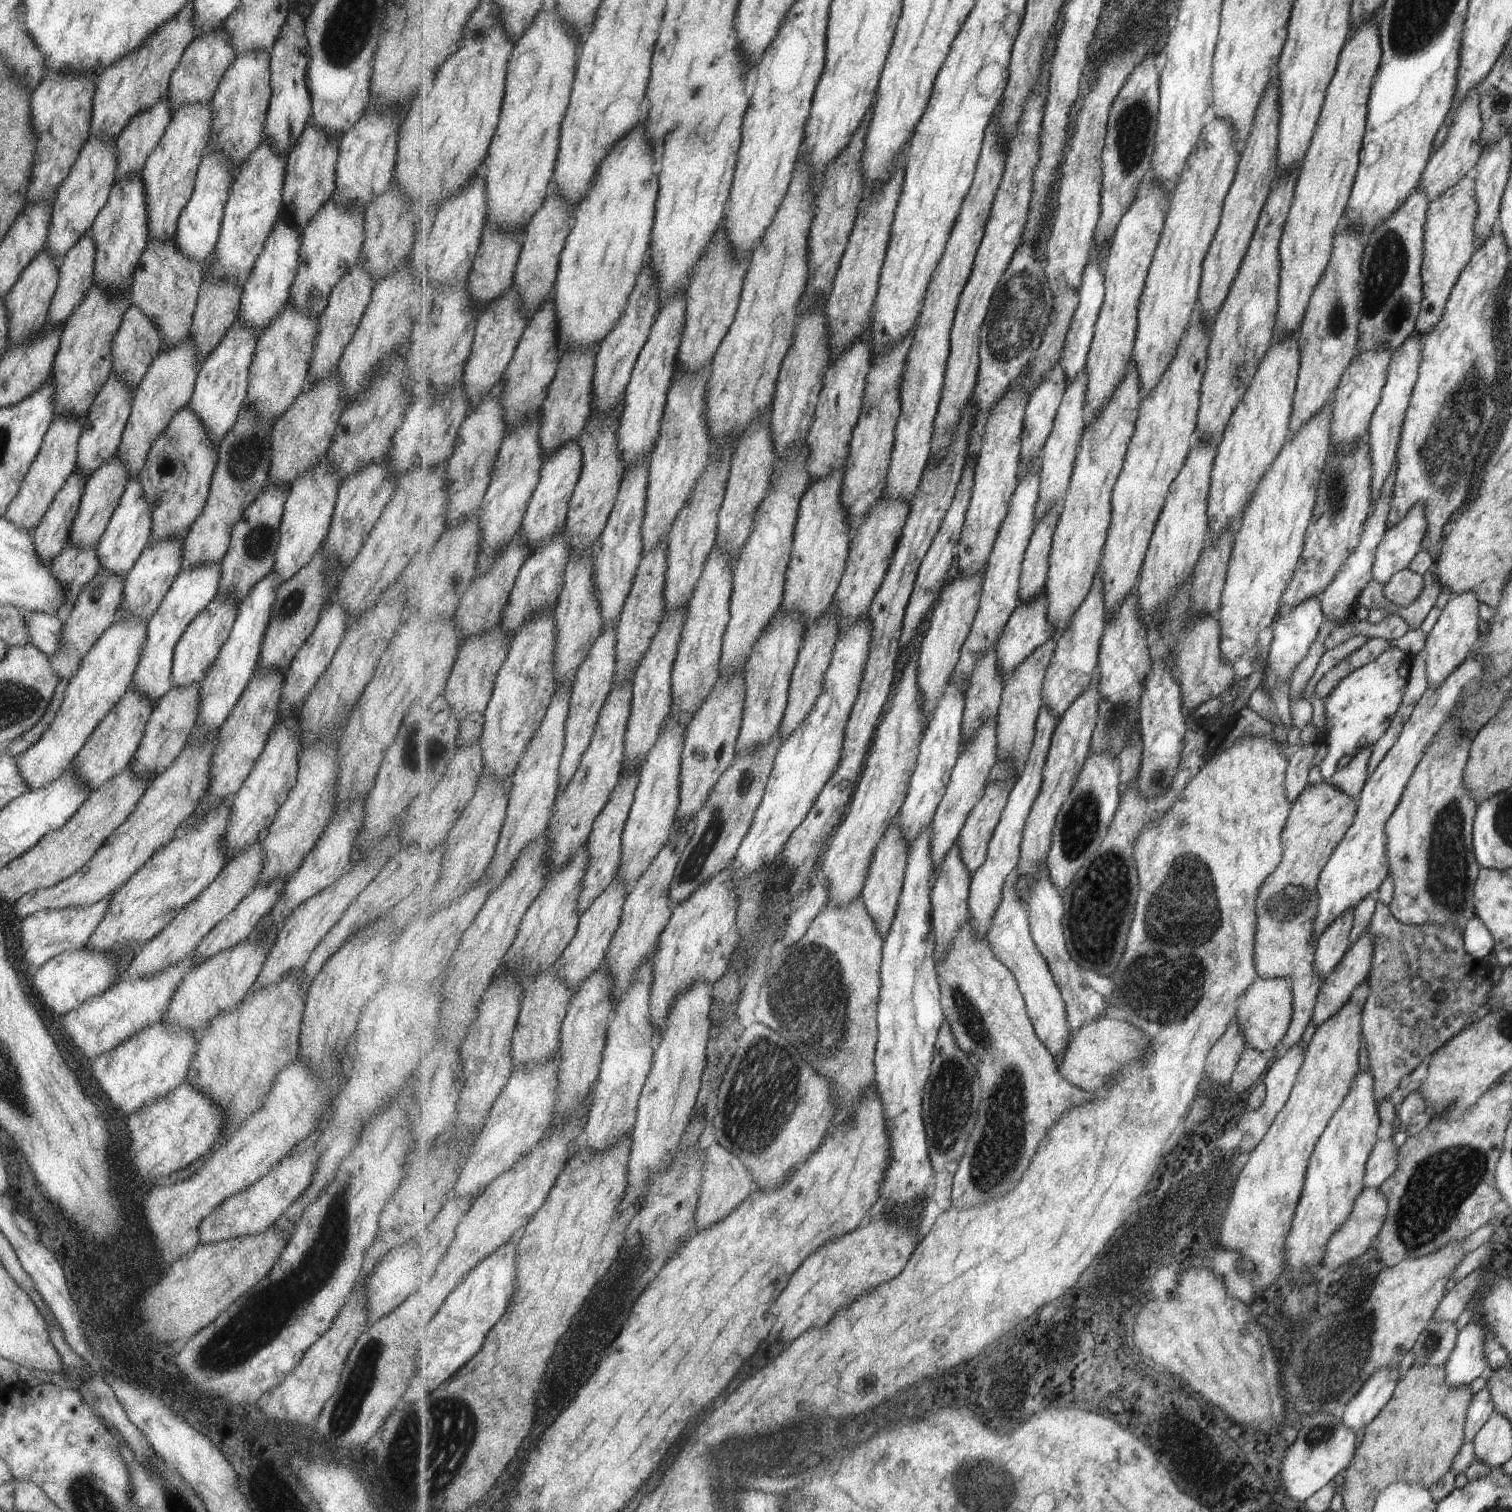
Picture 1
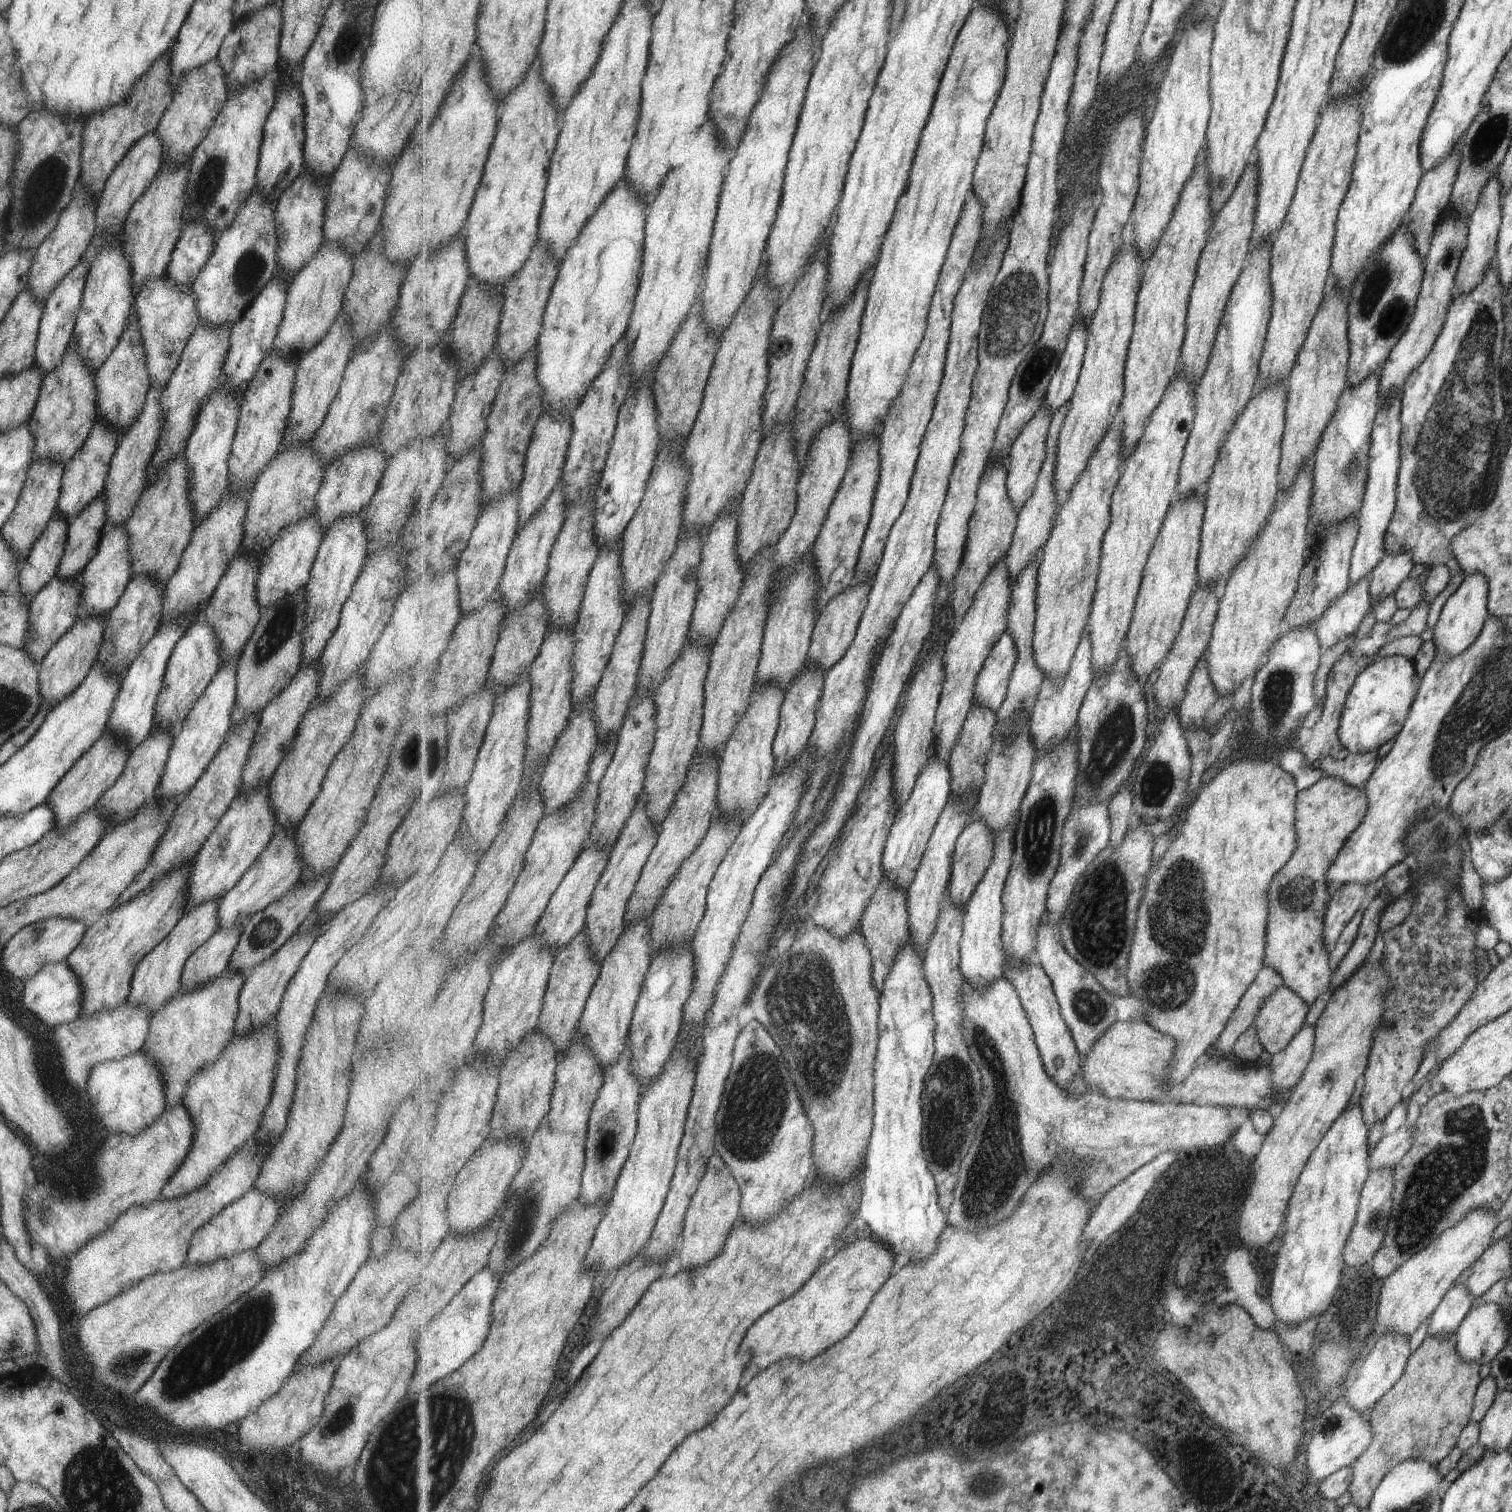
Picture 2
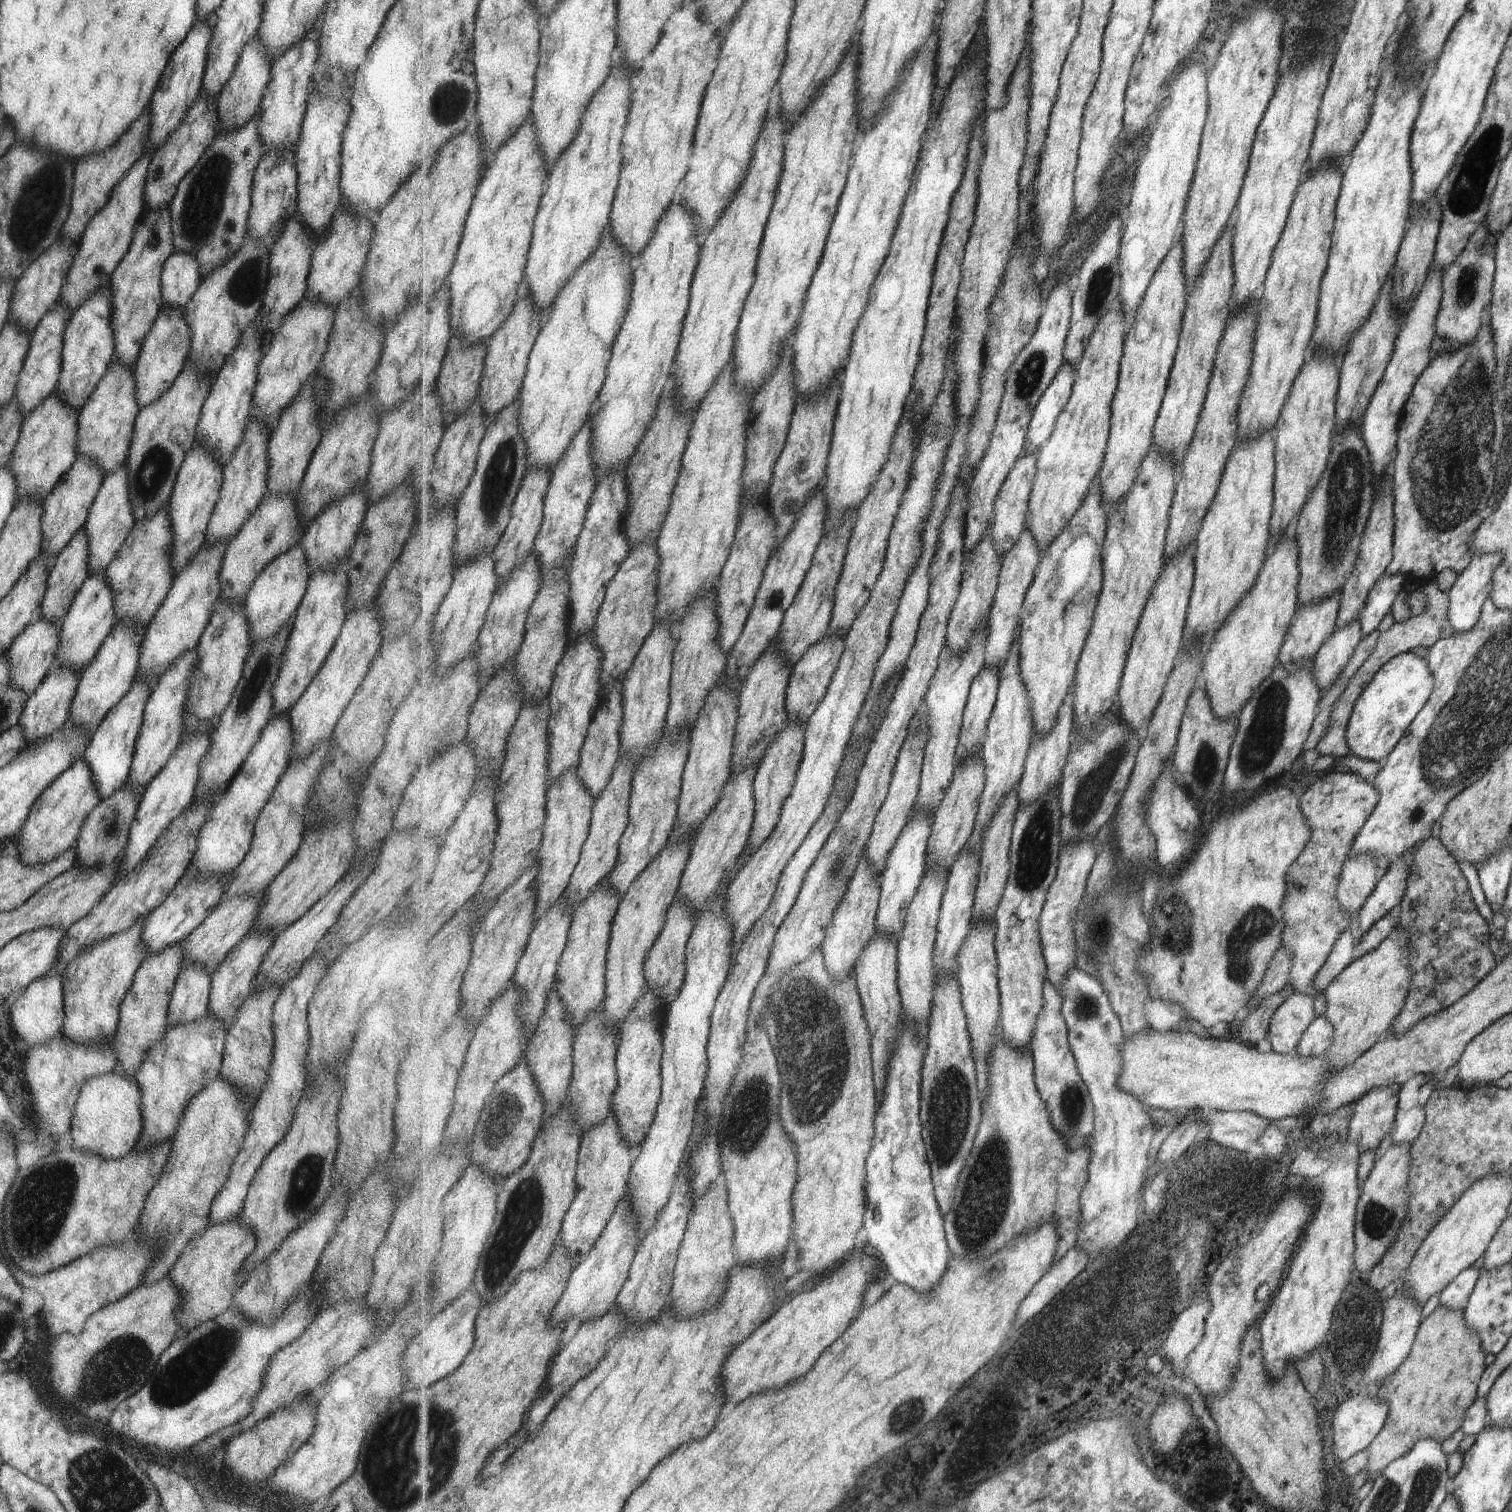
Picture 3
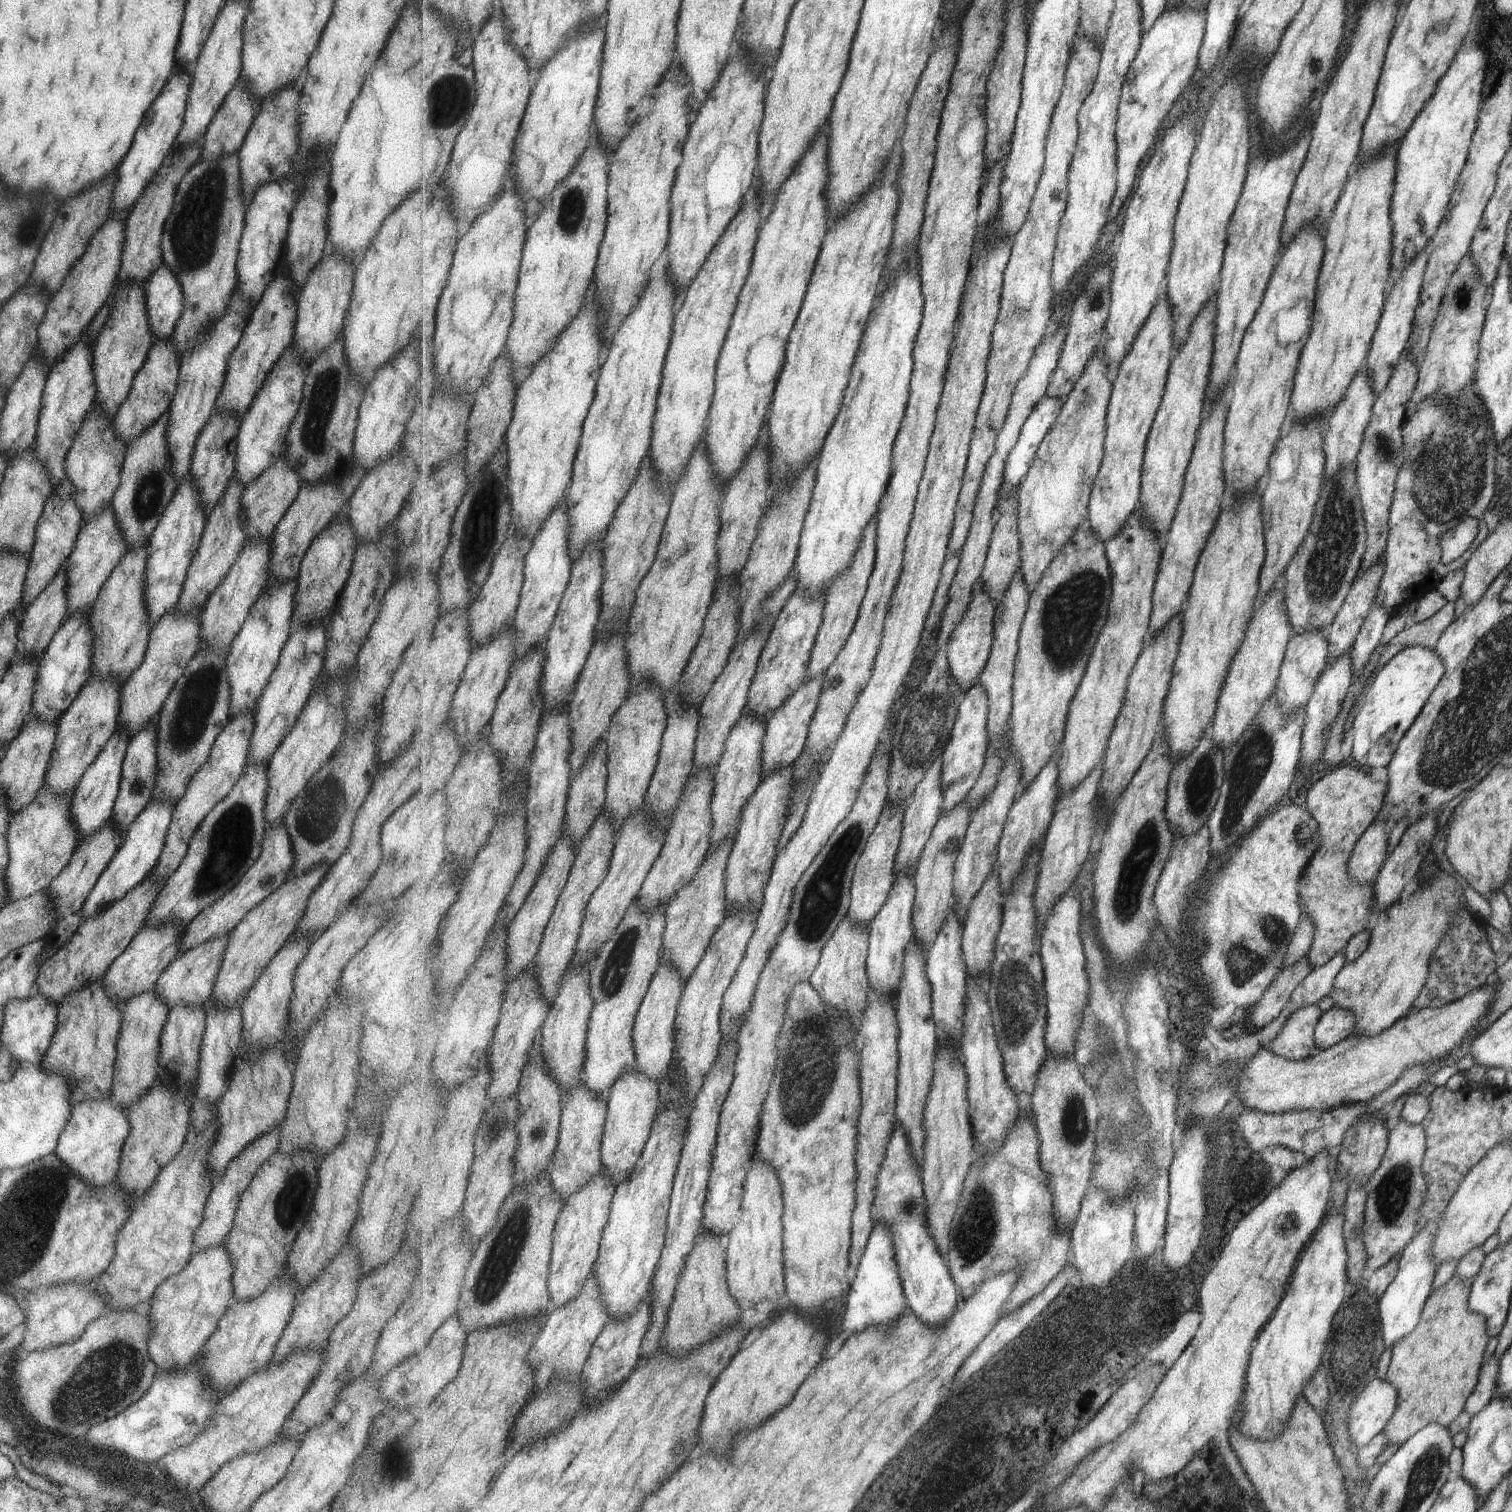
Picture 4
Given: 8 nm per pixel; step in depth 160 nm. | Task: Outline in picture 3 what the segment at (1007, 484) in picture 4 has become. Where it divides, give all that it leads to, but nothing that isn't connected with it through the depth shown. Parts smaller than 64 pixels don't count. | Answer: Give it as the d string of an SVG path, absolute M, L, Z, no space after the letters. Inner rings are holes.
M1065 363L1052 386L1041 397L1027 431L1025 452L1037 451L1051 438L1059 415L1072 398L1076 370L1072 365Z

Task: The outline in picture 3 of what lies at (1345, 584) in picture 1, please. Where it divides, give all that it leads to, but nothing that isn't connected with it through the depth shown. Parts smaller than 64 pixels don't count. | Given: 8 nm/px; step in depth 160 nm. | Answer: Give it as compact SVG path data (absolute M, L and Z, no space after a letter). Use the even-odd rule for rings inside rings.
M1358 618L1340 629L1317 649L1312 658L1311 676L1321 695L1327 692L1339 678L1347 661L1351 658L1357 642L1362 639Z

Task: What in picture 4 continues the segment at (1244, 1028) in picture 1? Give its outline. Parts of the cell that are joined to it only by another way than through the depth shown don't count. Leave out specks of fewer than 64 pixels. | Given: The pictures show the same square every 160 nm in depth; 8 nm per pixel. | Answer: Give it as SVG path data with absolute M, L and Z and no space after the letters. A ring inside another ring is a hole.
M1317 1004L1292 1012L1267 1049L1288 1061L1300 1061L1310 1057L1316 1049L1313 1031L1321 1013Z

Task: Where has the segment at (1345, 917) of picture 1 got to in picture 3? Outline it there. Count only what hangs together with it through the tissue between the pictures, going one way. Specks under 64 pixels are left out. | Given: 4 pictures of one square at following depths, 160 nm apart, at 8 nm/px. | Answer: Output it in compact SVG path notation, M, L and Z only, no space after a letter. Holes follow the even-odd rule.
M1367 853L1348 855L1342 862L1336 899L1344 911L1356 916L1358 908L1375 886L1375 869L1375 858Z

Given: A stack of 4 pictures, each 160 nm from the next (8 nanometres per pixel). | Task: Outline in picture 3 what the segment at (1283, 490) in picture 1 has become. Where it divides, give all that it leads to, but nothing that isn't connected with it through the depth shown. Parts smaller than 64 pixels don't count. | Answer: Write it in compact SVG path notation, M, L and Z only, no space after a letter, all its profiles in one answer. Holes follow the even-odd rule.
M1290 527L1275 545L1270 545L1254 586L1209 638L1201 683L1209 695L1212 715L1217 719L1236 718L1260 684L1272 674L1278 650L1296 614L1296 554Z

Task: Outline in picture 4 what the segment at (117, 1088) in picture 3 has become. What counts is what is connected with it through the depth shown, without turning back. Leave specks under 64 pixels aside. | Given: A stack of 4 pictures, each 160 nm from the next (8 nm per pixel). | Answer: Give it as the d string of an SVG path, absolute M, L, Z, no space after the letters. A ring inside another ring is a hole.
M108 1094L81 1101L70 1108L69 1118L57 1139L53 1154L89 1187L107 1187L117 1172L120 1150L128 1128L125 1109L114 1107Z

